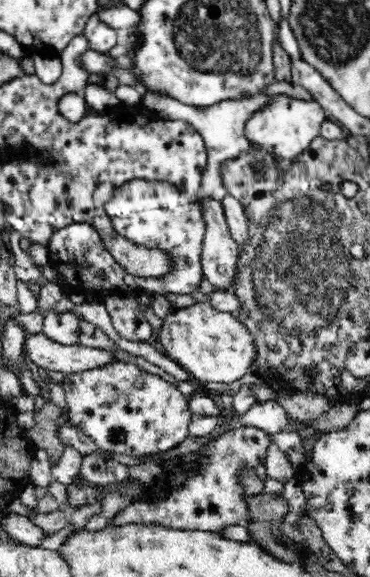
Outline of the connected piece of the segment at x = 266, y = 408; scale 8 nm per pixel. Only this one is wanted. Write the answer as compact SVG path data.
M269 398L263 402L257 401L247 412L224 417L217 428L208 435L207 443L214 442L221 435L242 426L255 426L271 436L275 432L281 432L287 428L286 414L284 406L281 406L276 399Z

